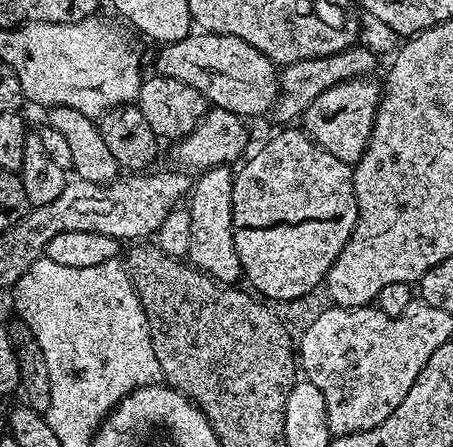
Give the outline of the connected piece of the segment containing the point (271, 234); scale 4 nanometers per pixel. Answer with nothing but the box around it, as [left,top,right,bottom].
[232,126,358,301]

